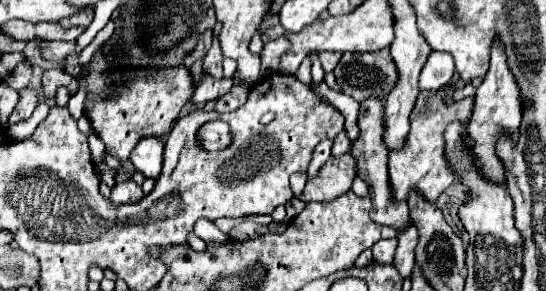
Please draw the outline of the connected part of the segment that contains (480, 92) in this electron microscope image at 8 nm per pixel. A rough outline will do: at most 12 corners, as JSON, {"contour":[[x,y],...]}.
{"contour":[[501,45],[469,119],[477,165],[505,183],[493,141],[521,125],[517,83]]}

